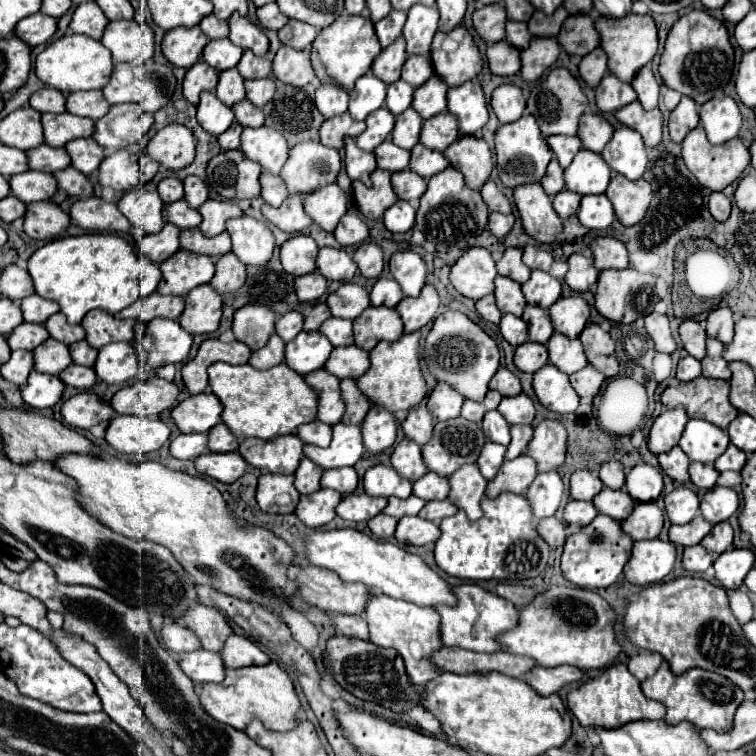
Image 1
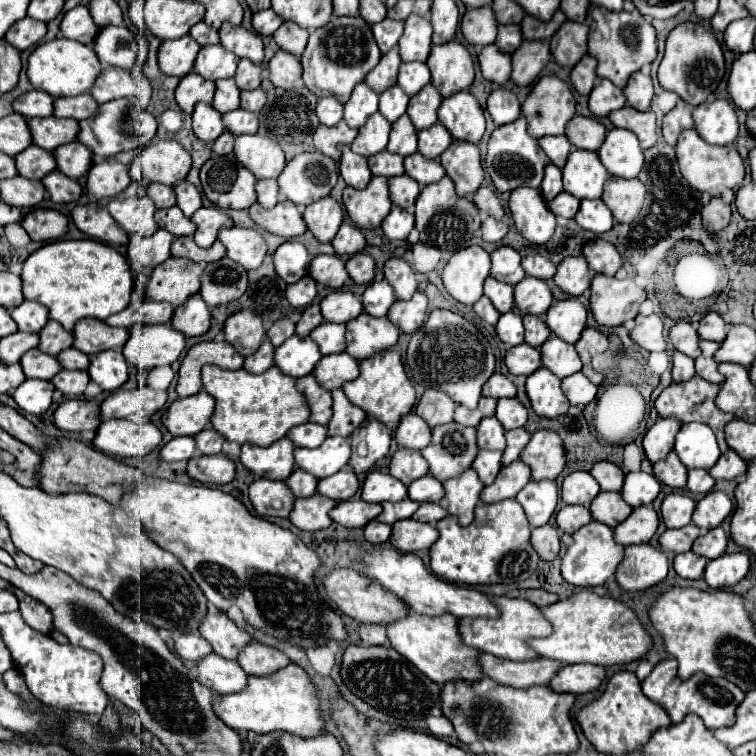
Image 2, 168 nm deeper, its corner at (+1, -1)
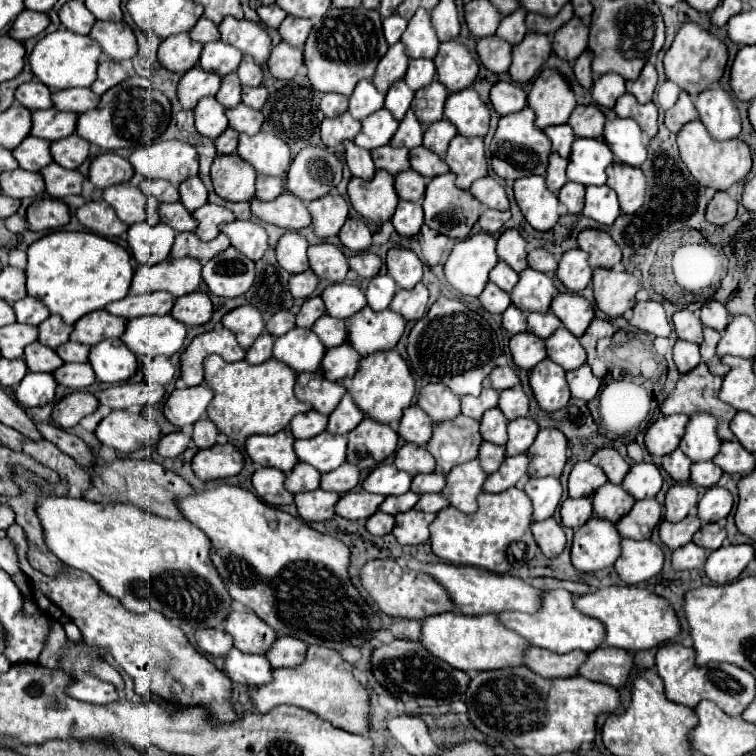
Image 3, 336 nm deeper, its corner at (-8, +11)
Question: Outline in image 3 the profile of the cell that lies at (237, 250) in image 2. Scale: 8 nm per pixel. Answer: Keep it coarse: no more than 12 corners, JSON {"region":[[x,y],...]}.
{"region":[[252,220],[220,224],[250,260],[268,250],[266,230]]}

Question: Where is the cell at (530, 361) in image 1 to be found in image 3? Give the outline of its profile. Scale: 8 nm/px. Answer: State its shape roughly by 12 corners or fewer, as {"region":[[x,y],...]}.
{"region":[[530,332],[510,338],[518,368],[530,370],[546,358],[544,340]]}

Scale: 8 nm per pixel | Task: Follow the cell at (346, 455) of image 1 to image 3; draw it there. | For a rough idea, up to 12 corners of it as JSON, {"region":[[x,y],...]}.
{"region":[[344,434],[296,440],[300,462],[324,474],[346,462]]}

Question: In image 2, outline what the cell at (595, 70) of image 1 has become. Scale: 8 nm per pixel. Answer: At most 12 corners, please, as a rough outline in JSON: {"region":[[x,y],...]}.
{"region":[[583,56],[571,70],[571,84],[587,96],[597,80],[597,60]]}

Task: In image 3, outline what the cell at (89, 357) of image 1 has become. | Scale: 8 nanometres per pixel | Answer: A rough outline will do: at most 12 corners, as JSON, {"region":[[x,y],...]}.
{"region":[[70,340],[56,348],[64,362],[88,362],[90,346]]}

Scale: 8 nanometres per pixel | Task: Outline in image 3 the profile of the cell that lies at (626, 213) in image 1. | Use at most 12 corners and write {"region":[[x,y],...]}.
{"region":[[608,166],[608,186],[622,212],[638,212],[646,198],[640,168]]}

